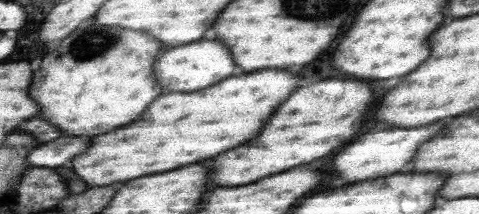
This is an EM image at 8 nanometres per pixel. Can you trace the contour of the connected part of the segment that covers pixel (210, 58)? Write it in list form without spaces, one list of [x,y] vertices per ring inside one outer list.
[[[197,41],[191,45],[180,45],[177,47],[166,48],[163,54],[157,56],[156,65],[153,66],[155,79],[161,85],[165,93],[179,91],[179,93],[193,93],[201,91],[205,87],[211,87],[219,83],[221,79],[227,79],[231,75],[239,75],[241,69],[237,69],[229,49],[219,43],[219,41]]]

